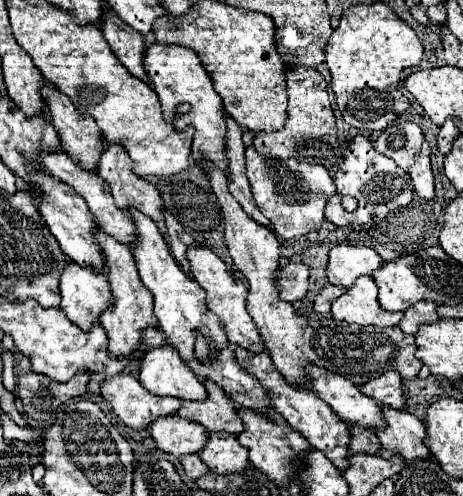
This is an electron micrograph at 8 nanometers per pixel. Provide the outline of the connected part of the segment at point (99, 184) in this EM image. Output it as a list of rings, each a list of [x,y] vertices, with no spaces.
[[[56,150],[56,152],[40,152],[40,164],[46,172],[50,172],[50,176],[54,176],[56,180],[62,180],[64,184],[72,186],[88,204],[96,224],[108,232],[110,236],[114,236],[118,242],[122,244],[130,244],[134,234],[136,234],[136,226],[132,224],[132,218],[124,212],[124,210],[118,210],[114,200],[112,200],[112,194],[110,194],[110,188],[108,188],[108,182],[106,180],[100,180],[100,176],[96,172],[90,172],[90,170],[84,170],[78,162],[74,162],[64,150]]]

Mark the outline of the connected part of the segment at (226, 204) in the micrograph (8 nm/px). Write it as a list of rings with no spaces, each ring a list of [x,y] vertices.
[[[206,160],[208,178],[212,184],[212,190],[222,206],[224,214],[224,234],[228,252],[238,266],[238,270],[248,280],[248,298],[246,308],[248,314],[254,318],[256,328],[264,340],[264,346],[274,362],[274,366],[282,372],[282,376],[292,384],[304,384],[306,382],[306,362],[314,362],[326,370],[332,370],[336,374],[342,374],[344,378],[352,380],[356,386],[362,386],[364,382],[388,372],[396,370],[402,378],[414,378],[418,376],[422,362],[416,358],[416,342],[414,336],[404,334],[398,326],[392,328],[376,328],[376,326],[356,326],[348,322],[338,322],[334,318],[324,318],[320,324],[316,322],[316,328],[304,318],[298,316],[290,302],[280,300],[278,290],[278,274],[280,274],[280,252],[282,244],[274,230],[268,226],[256,224],[232,198],[228,192],[228,180],[222,170],[218,170],[210,160]]]

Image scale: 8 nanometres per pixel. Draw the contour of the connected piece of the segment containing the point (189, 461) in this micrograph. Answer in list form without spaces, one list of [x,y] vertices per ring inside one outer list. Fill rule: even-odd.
[[[198,454],[184,456],[184,458],[180,458],[180,462],[182,462],[182,466],[184,466],[186,476],[192,478],[192,480],[196,480],[196,478],[200,478],[200,476],[204,476],[204,474],[208,472],[208,468],[202,464],[202,460],[198,458]]]

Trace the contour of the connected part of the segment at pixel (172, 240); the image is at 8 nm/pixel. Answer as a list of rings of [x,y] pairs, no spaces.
[[[162,208],[164,212],[164,222],[166,222],[166,238],[168,238],[168,244],[170,244],[170,250],[176,258],[176,262],[184,268],[184,272],[190,274],[190,264],[186,260],[186,248],[190,244],[194,244],[194,238],[188,236],[188,232],[184,232],[182,224],[172,216],[172,212],[168,212],[166,208]]]

